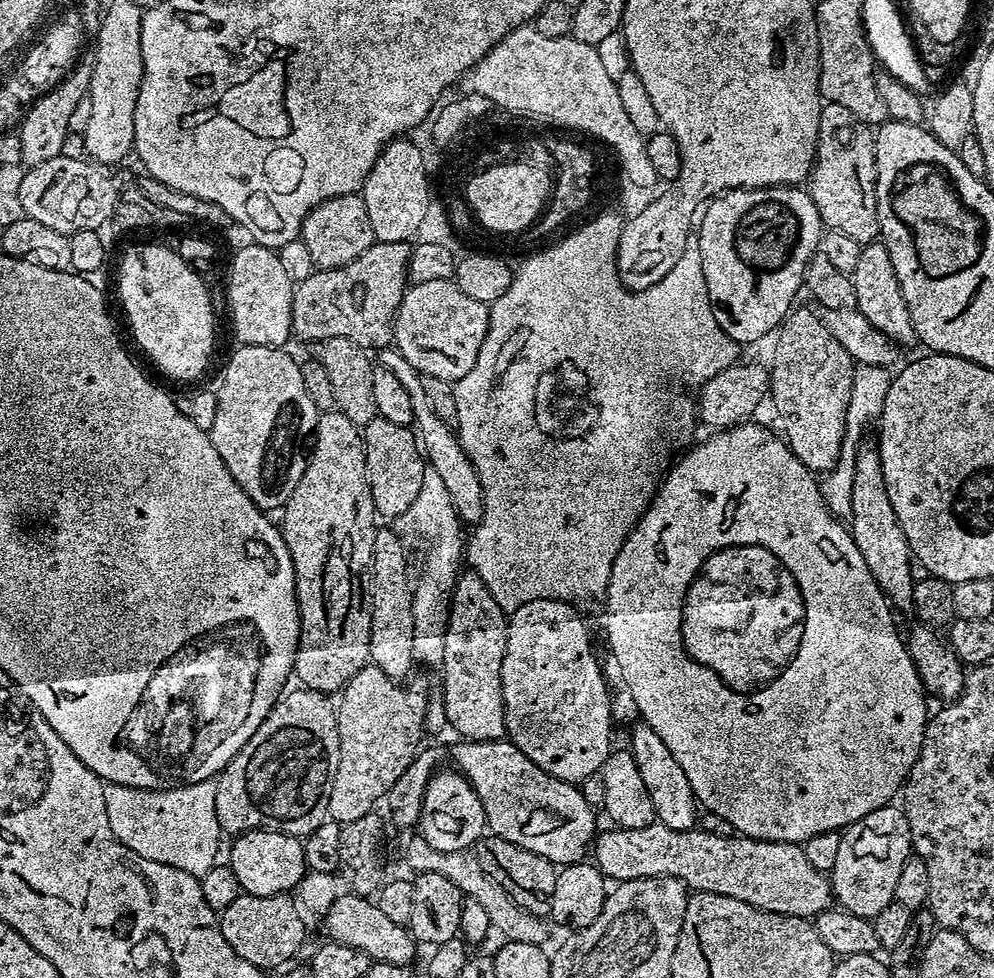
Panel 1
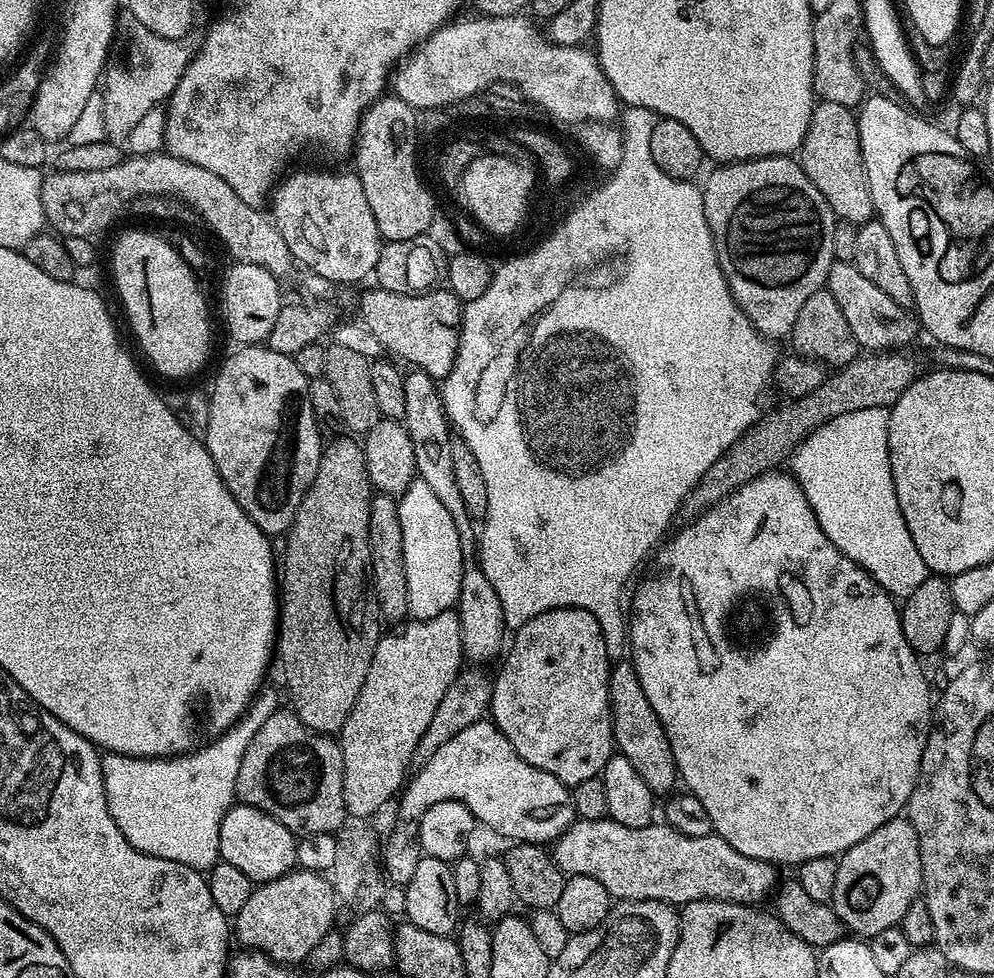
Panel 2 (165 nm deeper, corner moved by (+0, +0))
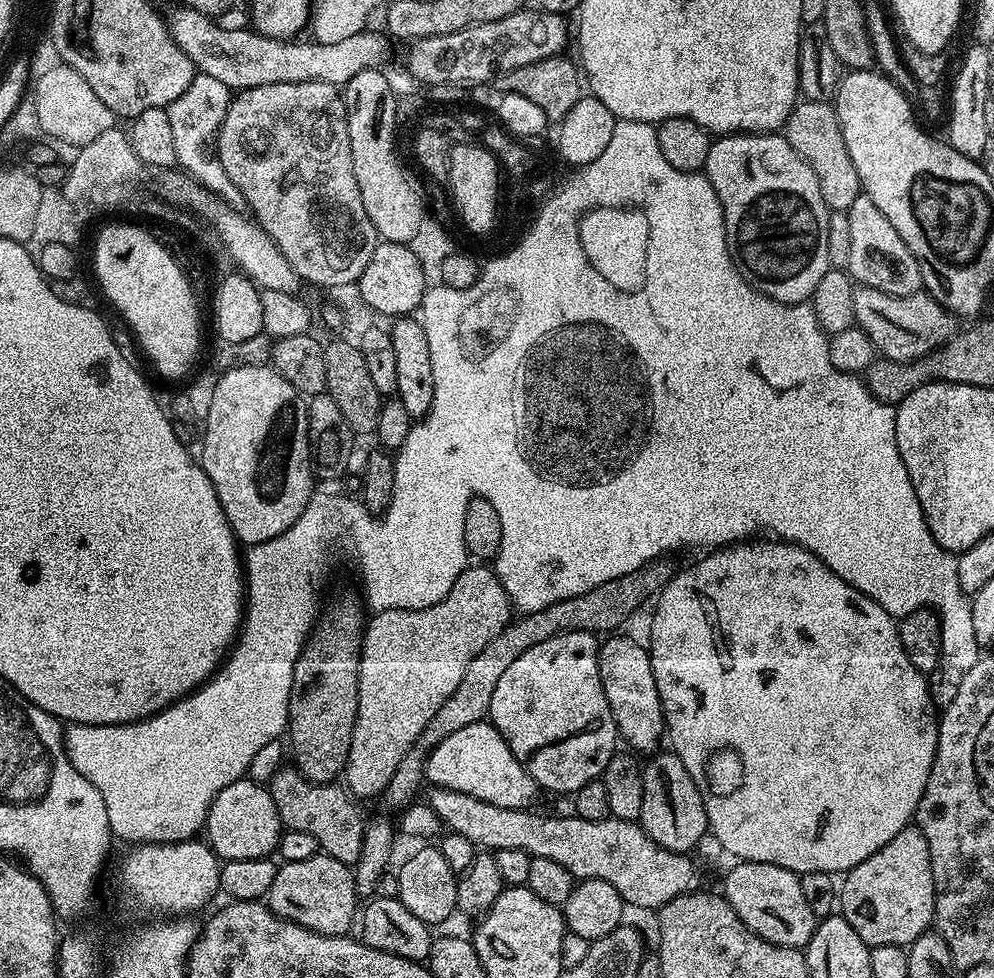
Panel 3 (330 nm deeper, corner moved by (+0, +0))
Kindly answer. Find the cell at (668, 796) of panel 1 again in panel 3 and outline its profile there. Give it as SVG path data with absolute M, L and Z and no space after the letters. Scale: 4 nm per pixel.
M612 634L605 640L608 641L600 644L598 670L602 686L606 690L606 702L610 702L610 714L616 723L619 739L623 743L625 740L629 744L625 745L633 753L655 753L661 747L660 739L665 739L666 725L662 702L658 698L658 686L654 686L652 657L647 647L638 645L626 635Z

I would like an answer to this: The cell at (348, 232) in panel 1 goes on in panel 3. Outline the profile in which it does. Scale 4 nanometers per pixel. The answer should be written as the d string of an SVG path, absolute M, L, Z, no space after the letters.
M282 82L237 91L214 137L220 168L242 190L251 215L270 234L305 285L355 285L378 237L362 206L350 158L348 115L335 84Z

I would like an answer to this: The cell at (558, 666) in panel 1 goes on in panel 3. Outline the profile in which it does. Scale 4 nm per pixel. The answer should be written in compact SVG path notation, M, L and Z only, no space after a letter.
M558 633L556 637L548 638L536 646L532 646L526 650L524 654L515 658L514 662L503 671L502 677L498 680L498 686L495 687L494 694L491 695L487 719L498 730L498 734L502 734L502 738L506 742L506 746L510 746L514 758L518 758L518 762L522 762L522 766L535 778L537 785L539 785L541 789L549 788L552 792L568 792L567 794L575 794L579 788L586 786L586 782L598 780L603 777L606 766L610 762L610 758L618 750L618 729L614 718L610 714L610 702L606 702L606 690L602 686L602 678L598 670L599 657L600 644L593 633Z

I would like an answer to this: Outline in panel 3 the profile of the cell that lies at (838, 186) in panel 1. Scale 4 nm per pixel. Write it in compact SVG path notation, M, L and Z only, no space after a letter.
M801 99L785 122L782 135L790 142L790 146L794 146L806 166L814 170L814 178L818 178L818 190L822 190L822 198L828 209L832 212L847 212L850 206L854 206L854 198L862 195L858 170L854 170L850 150L846 150L846 138L842 138L838 114L831 103Z

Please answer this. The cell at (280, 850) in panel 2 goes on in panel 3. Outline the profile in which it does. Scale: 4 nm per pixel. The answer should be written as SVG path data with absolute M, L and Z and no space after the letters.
M248 779L230 782L230 786L223 788L218 798L214 798L208 811L206 840L221 861L271 857L280 847L282 825L278 806L274 806L274 798L263 783L255 784Z

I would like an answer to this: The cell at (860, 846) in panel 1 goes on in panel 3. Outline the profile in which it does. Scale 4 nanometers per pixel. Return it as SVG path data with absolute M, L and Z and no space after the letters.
M915 826L904 828L898 834L894 834L894 838L890 838L890 842L882 846L882 850L870 854L866 862L858 862L858 866L843 873L842 883L838 888L838 908L844 920L850 922L850 926L854 926L858 938L862 938L862 942L866 942L869 948L903 948L915 942L923 932L929 931L936 919L936 887L934 870L930 866L930 846L926 846L922 830Z

